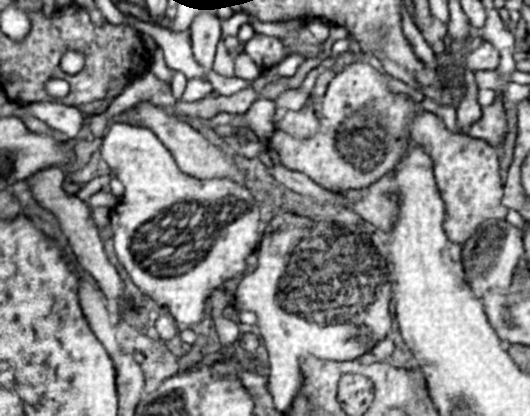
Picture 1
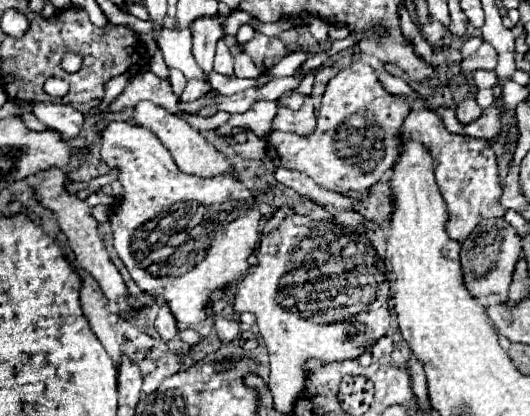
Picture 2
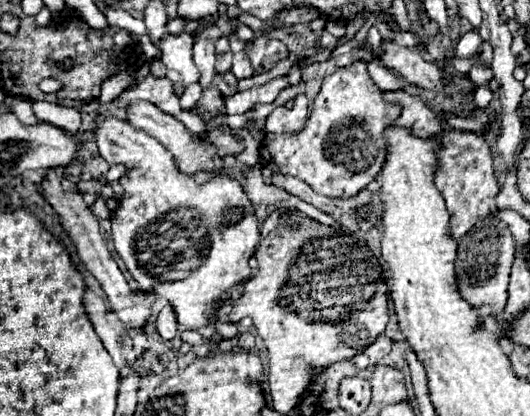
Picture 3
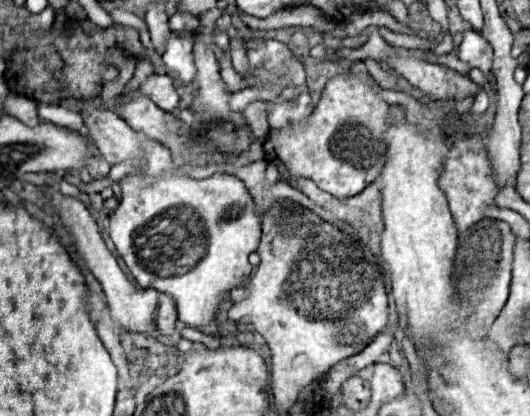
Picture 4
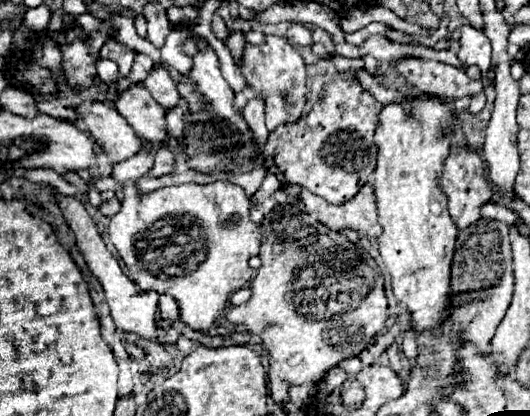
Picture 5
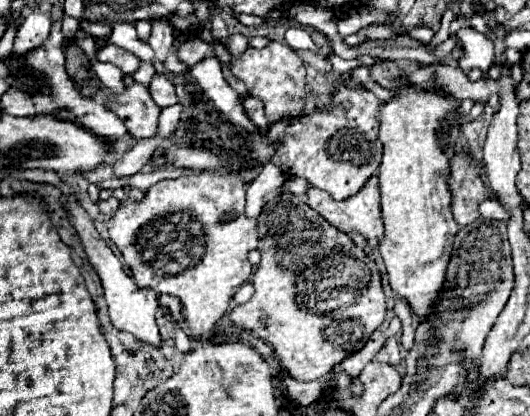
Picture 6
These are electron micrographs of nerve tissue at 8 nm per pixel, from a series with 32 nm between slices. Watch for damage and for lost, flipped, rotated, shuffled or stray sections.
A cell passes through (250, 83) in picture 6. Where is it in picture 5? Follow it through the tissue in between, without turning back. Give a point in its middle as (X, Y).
(276, 68)

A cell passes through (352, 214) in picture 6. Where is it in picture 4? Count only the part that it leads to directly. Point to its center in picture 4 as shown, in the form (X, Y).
(366, 207)

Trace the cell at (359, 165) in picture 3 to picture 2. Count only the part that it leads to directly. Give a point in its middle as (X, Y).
(353, 144)

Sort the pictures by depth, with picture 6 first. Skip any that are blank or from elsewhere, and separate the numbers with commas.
6, 5, 4, 3, 2, 1

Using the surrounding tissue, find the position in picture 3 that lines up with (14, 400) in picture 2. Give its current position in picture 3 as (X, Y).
(14, 398)

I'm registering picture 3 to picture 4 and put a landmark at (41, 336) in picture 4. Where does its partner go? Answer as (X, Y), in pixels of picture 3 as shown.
(42, 335)

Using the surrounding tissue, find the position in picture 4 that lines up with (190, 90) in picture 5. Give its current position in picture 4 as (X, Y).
(189, 93)

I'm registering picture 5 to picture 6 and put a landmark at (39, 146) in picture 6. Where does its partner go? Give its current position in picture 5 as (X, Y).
(37, 142)

